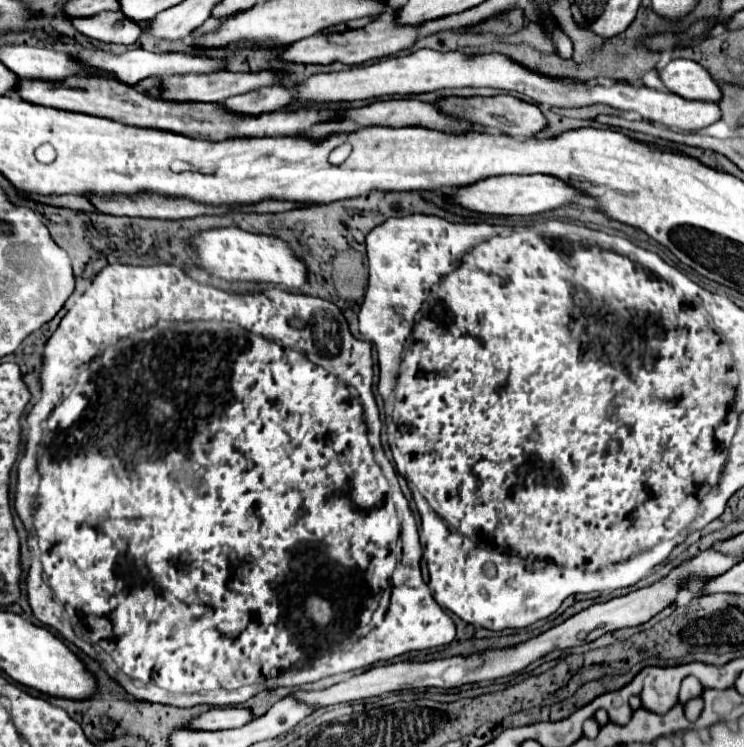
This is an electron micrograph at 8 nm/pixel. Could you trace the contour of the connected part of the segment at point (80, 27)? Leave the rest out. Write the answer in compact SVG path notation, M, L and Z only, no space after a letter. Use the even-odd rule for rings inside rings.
M100 12L88 18L74 18L74 28L94 40L108 44L124 44L130 46L142 34L140 26L128 18L118 20L118 12Z

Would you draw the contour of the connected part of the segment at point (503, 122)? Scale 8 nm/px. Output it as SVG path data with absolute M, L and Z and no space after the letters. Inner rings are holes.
M494 96L494 98L446 98L446 100L438 100L436 106L456 118L462 120L470 120L478 126L484 126L488 132L500 132L500 134L508 134L512 138L532 138L534 134L538 134L540 130L546 128L546 118L544 114L528 102L522 102L518 98L512 96Z

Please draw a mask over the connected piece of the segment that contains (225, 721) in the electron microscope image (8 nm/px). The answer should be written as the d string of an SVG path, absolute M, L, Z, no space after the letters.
M210 708L198 718L186 722L182 728L190 730L228 730L240 728L252 720L252 712L244 708Z

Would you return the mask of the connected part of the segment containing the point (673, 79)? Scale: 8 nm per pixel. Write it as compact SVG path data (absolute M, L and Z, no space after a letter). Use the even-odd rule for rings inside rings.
M670 60L658 74L674 94L686 100L716 104L722 100L722 92L712 76L692 60Z

